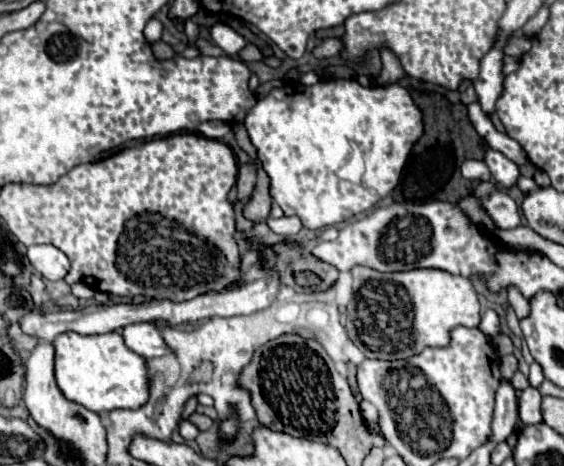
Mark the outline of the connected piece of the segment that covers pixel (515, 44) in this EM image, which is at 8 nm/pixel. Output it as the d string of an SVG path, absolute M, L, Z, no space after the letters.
M512 37L509 39L505 47L505 55L510 55L520 58L523 54L527 53L532 47L532 40L529 38Z

